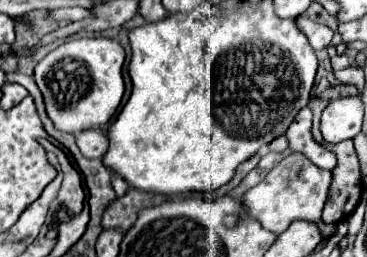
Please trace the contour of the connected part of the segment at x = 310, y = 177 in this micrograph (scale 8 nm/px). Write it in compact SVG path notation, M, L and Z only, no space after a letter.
M292 153L286 159L282 159L266 177L262 183L252 187L248 193L244 193L242 203L248 209L248 213L258 219L264 229L272 233L282 233L292 221L306 219L320 227L322 235L328 237L334 229L332 225L324 225L320 215L328 197L328 187L332 183L332 173L316 167L310 159L306 159L302 153Z

